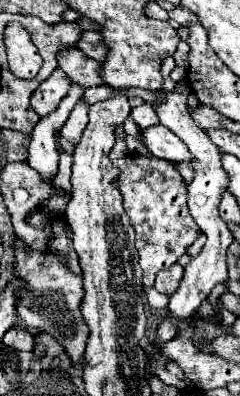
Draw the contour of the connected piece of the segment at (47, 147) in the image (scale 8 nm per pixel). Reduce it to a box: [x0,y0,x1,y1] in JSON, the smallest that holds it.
[28,83,84,179]

